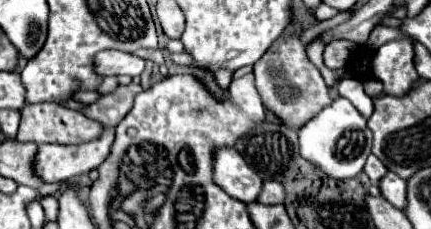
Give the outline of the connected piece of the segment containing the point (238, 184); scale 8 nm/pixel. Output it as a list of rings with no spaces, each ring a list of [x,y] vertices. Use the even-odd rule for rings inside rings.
[[[218,149],[214,153],[214,181],[238,201],[252,203],[262,191],[262,177],[246,165],[244,157],[232,149]]]

